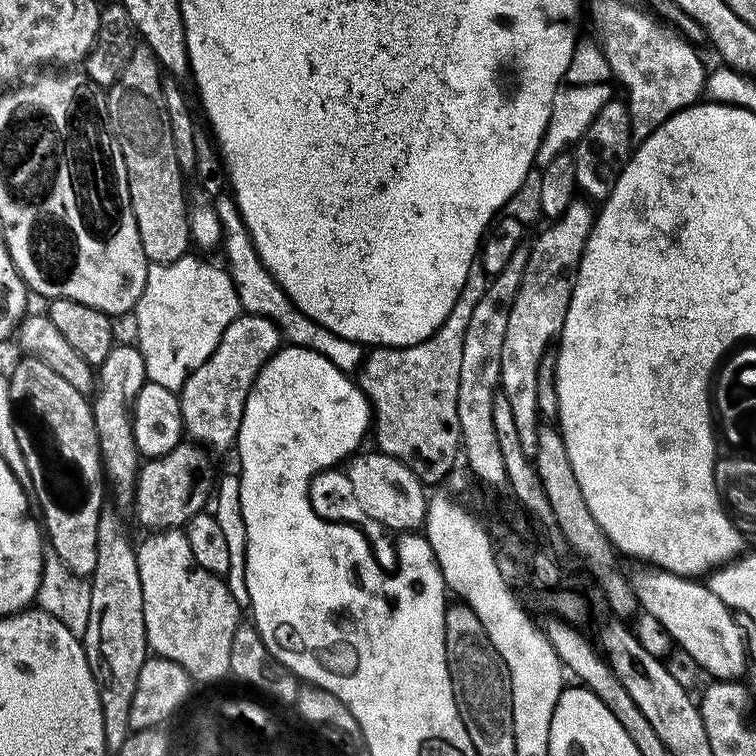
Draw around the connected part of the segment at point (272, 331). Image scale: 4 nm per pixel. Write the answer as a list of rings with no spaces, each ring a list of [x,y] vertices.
[[[249,312],[236,316],[234,322],[222,330],[222,338],[218,338],[214,354],[210,354],[198,370],[188,375],[179,390],[185,433],[213,453],[224,452],[227,448],[229,451],[235,445],[236,435],[242,426],[242,414],[252,384],[264,369],[264,363],[281,347],[280,331],[274,322],[270,322],[270,318]]]

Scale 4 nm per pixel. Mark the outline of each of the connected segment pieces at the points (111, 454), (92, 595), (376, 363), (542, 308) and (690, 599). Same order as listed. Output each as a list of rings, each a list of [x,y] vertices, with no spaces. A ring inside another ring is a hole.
[[[132,342],[113,343],[110,354],[106,354],[104,361],[98,365],[98,383],[94,389],[96,400],[91,401],[93,426],[106,480],[111,495],[116,495],[117,505],[131,505],[136,494],[136,475],[140,472],[142,457],[132,433],[132,403],[136,401],[138,390],[142,390],[147,380],[144,359],[139,347]]]
[[[105,507],[98,518],[97,528],[97,565],[91,577],[88,590],[88,621],[82,637],[86,661],[89,662],[90,673],[98,686],[98,702],[102,702],[102,730],[104,731],[104,747],[114,754],[133,733],[130,726],[130,702],[134,702],[134,690],[138,686],[138,674],[148,660],[150,649],[146,634],[146,621],[143,618],[142,580],[139,577],[139,563],[136,561],[137,549],[128,538],[128,532],[117,509]]]
[[[473,263],[470,274],[464,283],[458,302],[454,302],[454,310],[444,319],[444,326],[435,336],[426,338],[420,344],[411,344],[405,348],[373,347],[365,355],[364,363],[358,369],[358,383],[368,399],[374,417],[375,447],[388,456],[407,466],[425,486],[436,486],[440,479],[456,464],[456,456],[461,455],[460,427],[458,426],[458,370],[462,370],[462,338],[466,338],[466,326],[474,315],[474,306],[484,293],[486,273],[482,265]],[[439,376],[444,376],[444,424],[404,424],[412,416],[412,407],[416,404],[416,396],[420,396]]]
[[[576,198],[570,206],[566,206],[557,220],[547,225],[549,228],[537,234],[536,241],[528,248],[528,265],[522,286],[518,286],[518,298],[514,298],[514,310],[510,310],[510,319],[506,325],[506,338],[502,341],[499,391],[506,402],[510,402],[518,439],[522,441],[522,450],[526,450],[530,457],[535,457],[538,450],[538,430],[542,423],[542,413],[538,406],[538,366],[546,350],[553,347],[564,328],[572,285],[576,283],[576,271],[580,269],[580,259],[592,233],[593,219],[593,205],[587,199]]]
[[[640,566],[636,573],[632,572],[630,579],[632,589],[636,591],[636,599],[639,607],[644,608],[668,631],[668,636],[701,668],[709,672],[716,680],[739,681],[744,671],[750,664],[744,632],[736,624],[736,617],[732,609],[728,608],[718,594],[714,594],[708,588],[707,583],[696,578],[678,576],[673,572],[661,572],[652,566]]]

